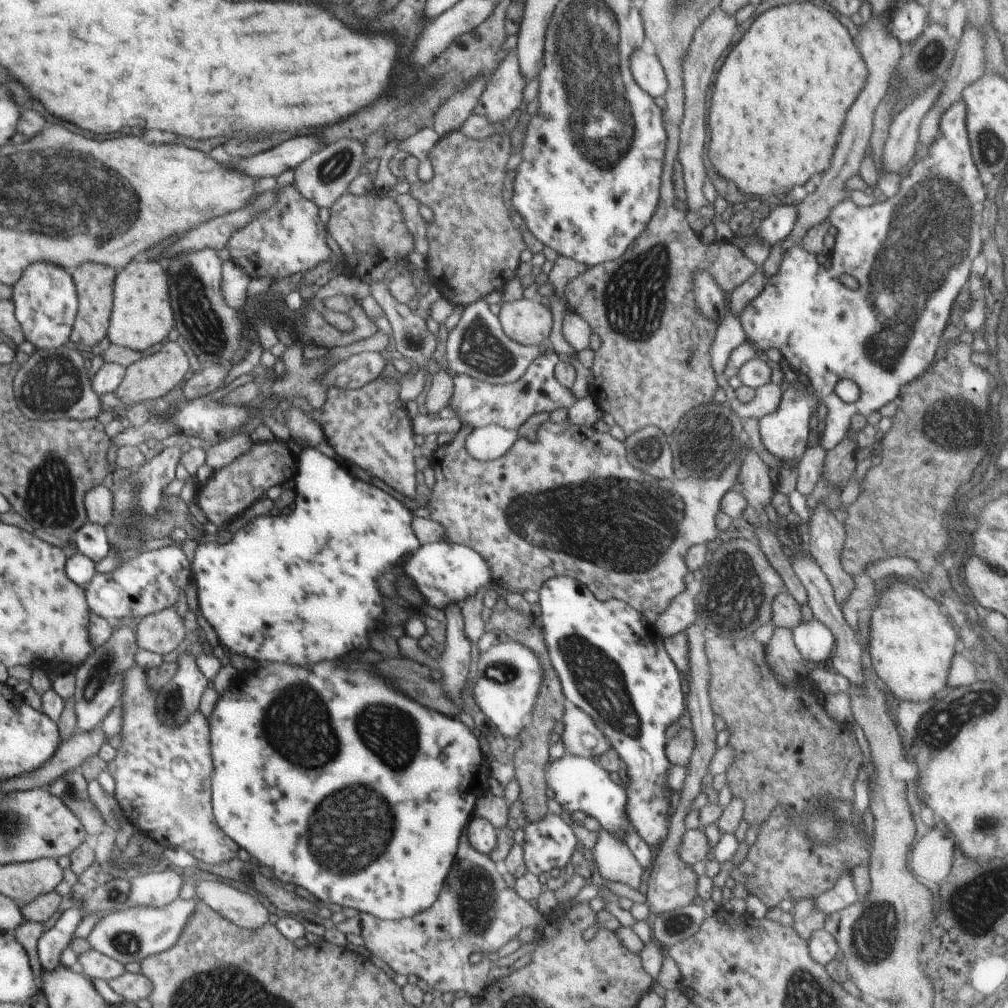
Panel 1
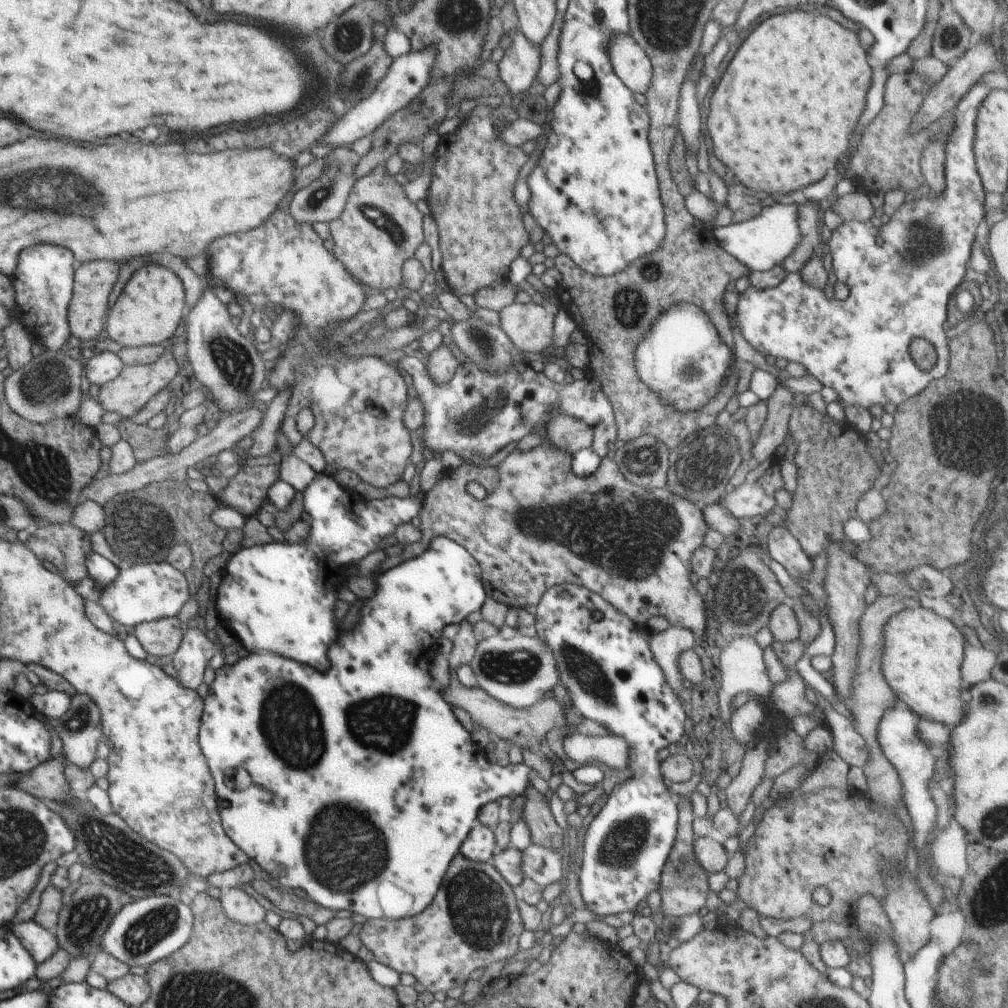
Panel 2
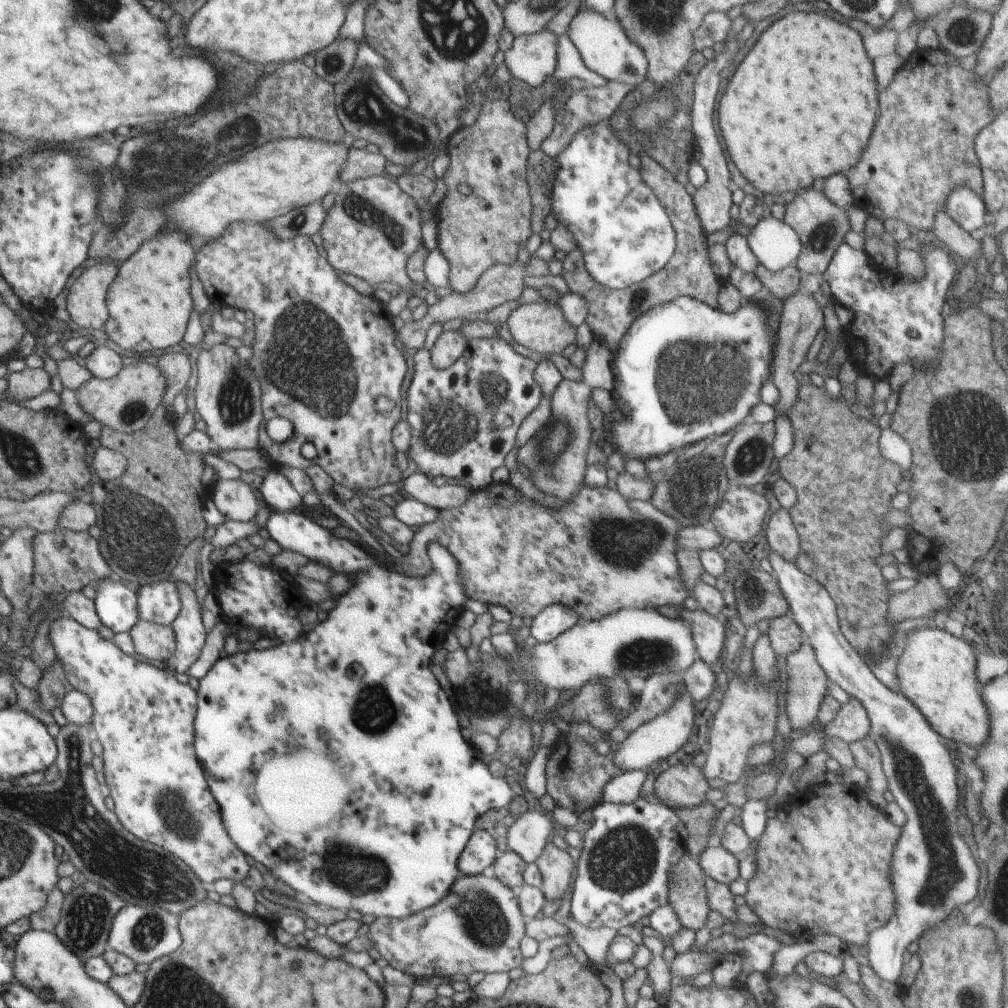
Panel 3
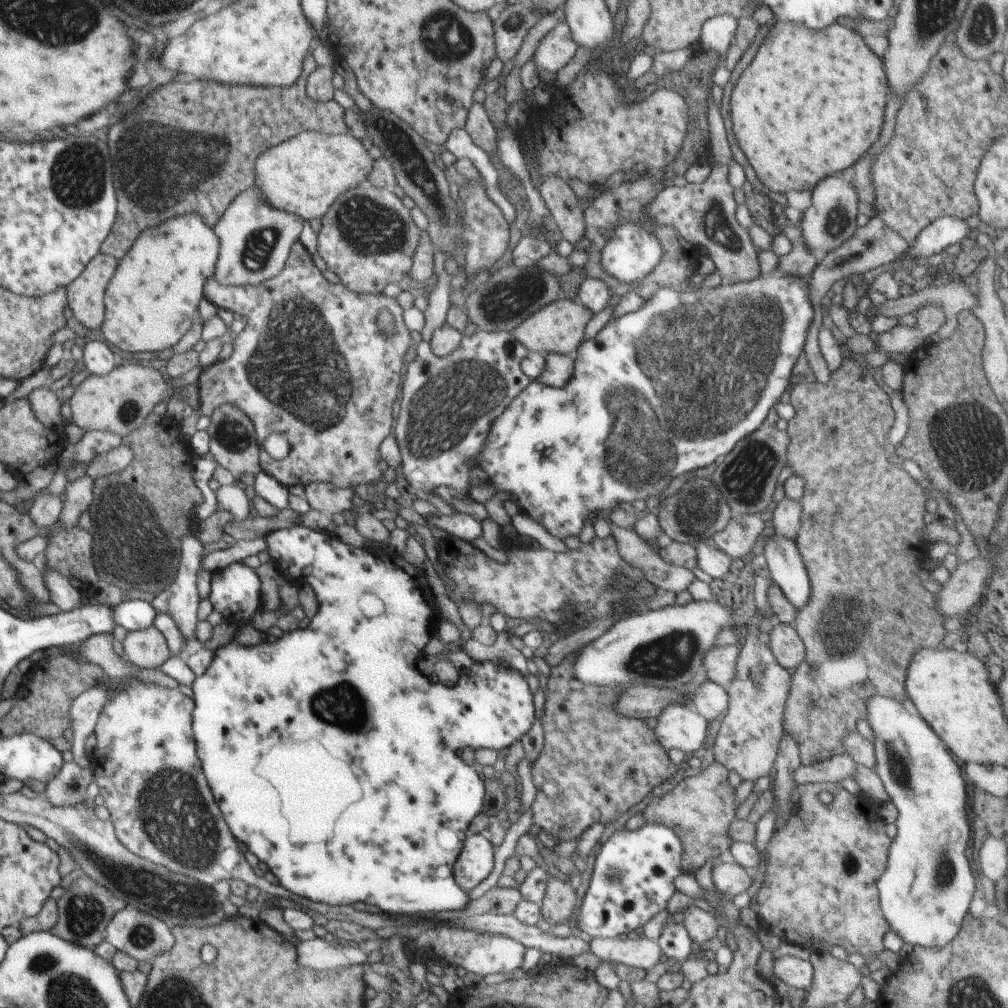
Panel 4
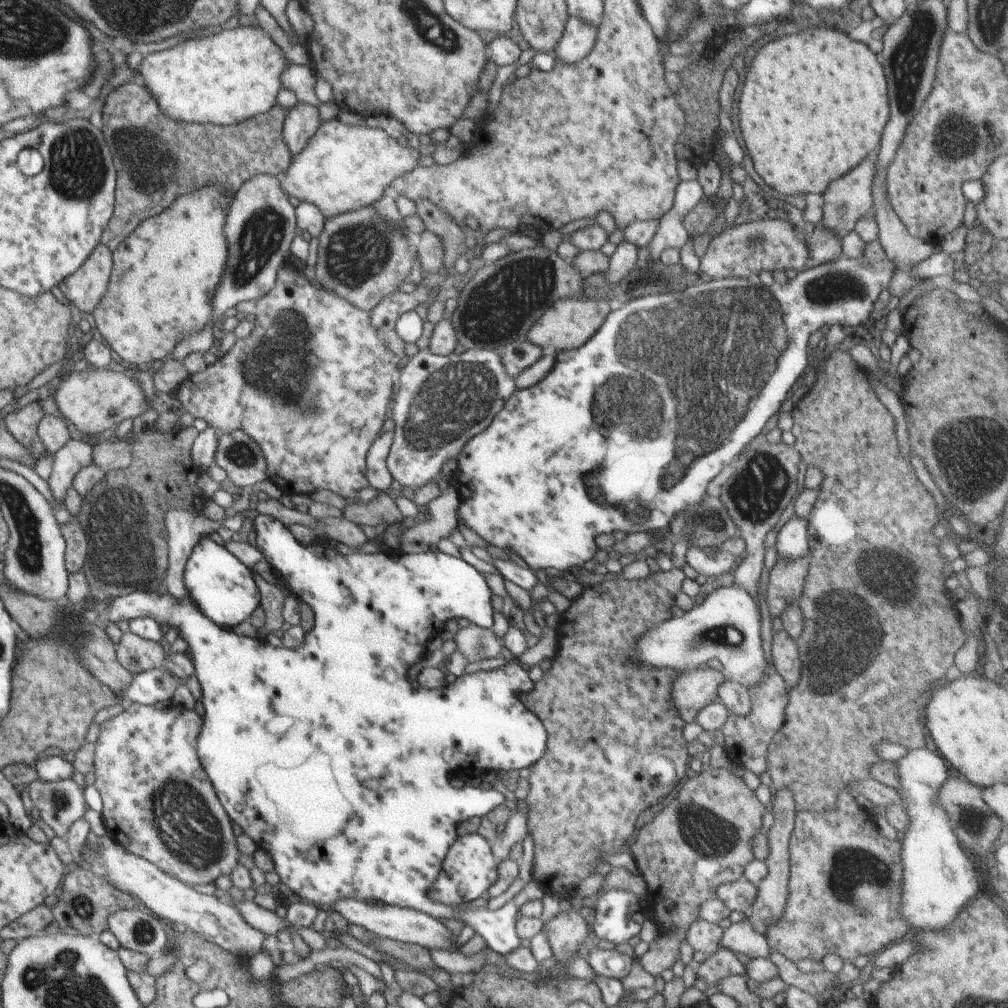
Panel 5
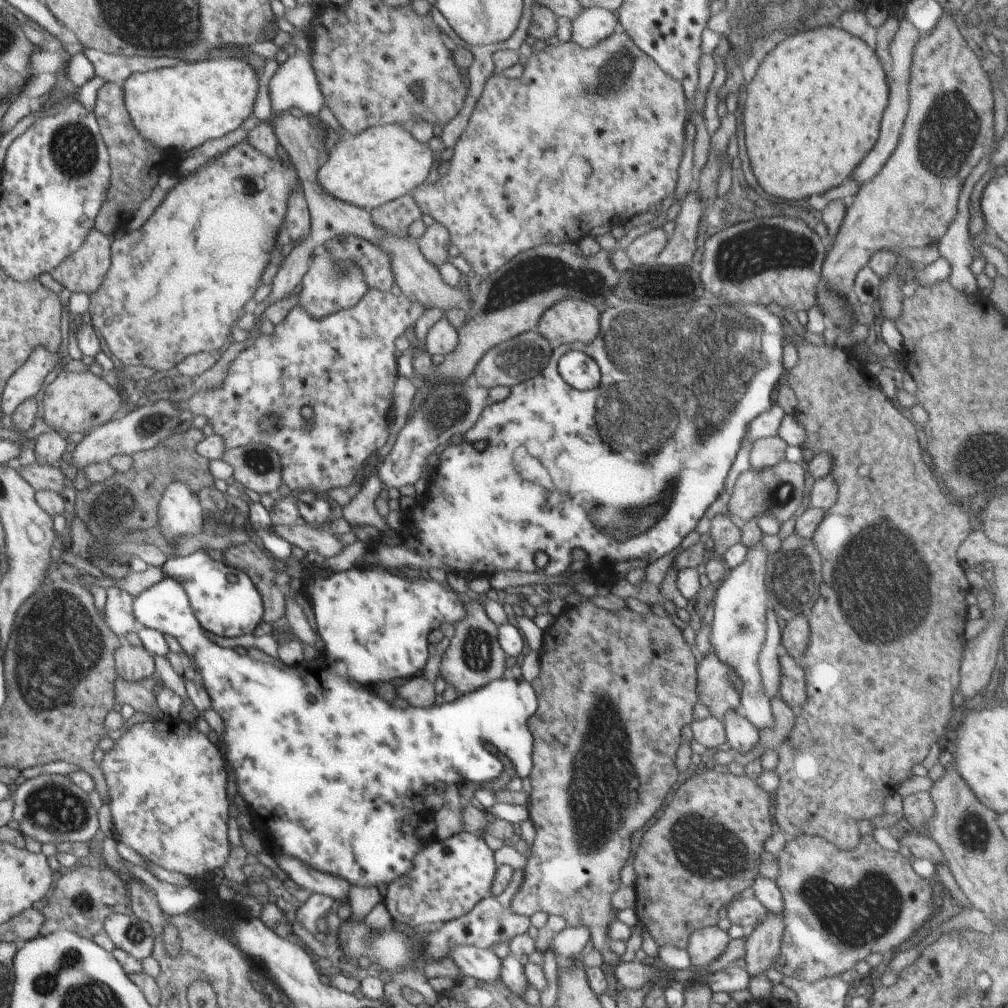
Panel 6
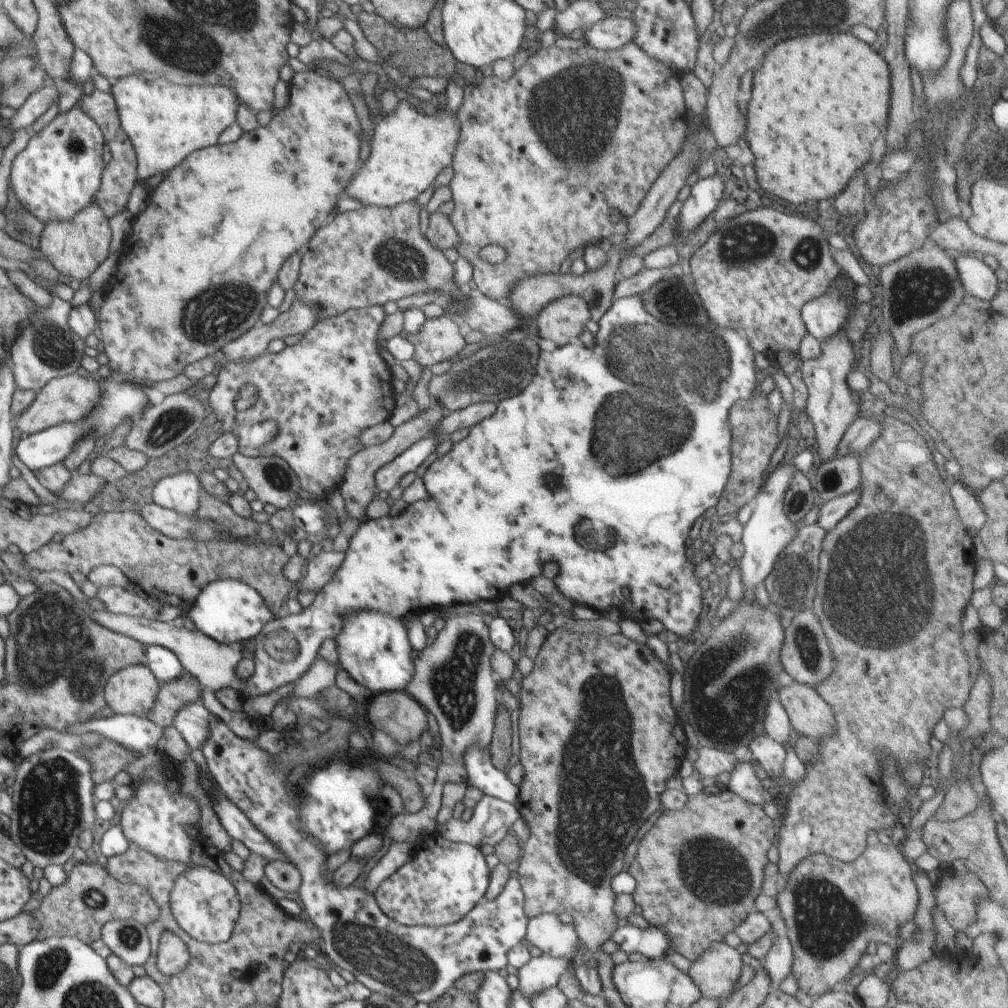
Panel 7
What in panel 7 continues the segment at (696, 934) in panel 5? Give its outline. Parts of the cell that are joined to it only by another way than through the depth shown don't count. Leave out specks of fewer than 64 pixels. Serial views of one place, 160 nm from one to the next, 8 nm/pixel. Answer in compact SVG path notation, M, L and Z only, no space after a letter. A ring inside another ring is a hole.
M725 942L714 943L689 969L702 999L712 999L723 1007L737 989L734 987L742 972L742 955Z

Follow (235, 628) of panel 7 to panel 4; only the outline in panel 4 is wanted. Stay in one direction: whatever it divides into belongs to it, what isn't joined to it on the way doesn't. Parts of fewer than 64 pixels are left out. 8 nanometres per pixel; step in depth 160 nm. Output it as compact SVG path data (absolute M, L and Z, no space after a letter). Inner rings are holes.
M242 561L212 572L210 602L231 623L251 622L258 612L261 594L256 571Z

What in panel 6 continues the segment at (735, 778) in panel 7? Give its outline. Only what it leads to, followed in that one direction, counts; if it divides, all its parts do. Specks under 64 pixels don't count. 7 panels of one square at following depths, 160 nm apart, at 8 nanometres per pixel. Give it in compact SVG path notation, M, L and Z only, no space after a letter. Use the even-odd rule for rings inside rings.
M737 710L725 713L724 725L728 748L736 748L746 754L752 752L756 748L756 744L760 742L759 730L748 723Z

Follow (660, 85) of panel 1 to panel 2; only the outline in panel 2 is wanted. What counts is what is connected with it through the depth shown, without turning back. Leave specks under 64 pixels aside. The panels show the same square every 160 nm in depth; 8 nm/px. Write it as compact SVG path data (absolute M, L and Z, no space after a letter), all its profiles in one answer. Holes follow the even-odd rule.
M618 33L608 41L607 55L614 74L634 93L645 94L653 75L645 50L628 33Z

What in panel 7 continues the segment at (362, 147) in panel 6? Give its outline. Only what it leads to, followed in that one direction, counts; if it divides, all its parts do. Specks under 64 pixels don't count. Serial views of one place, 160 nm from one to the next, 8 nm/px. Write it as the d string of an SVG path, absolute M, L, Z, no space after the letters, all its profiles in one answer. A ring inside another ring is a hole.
M401 99L396 111L390 116L386 116L377 124L371 132L372 143L370 156L364 165L360 165L357 174L349 182L344 190L345 195L352 196L367 206L372 207L393 207L402 203L409 203L416 200L424 190L430 188L436 176L447 166L452 166L457 142L459 139L459 120L457 115L452 114L445 102L437 105L435 114L421 114L409 103Z

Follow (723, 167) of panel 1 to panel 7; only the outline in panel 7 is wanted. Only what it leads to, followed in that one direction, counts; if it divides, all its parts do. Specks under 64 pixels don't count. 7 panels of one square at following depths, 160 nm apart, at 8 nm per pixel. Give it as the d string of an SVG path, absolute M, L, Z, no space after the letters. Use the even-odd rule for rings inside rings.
M851 32L835 33L835 34L802 34L795 38L790 38L776 44L772 50L766 52L760 66L754 70L752 96L747 103L747 113L745 121L747 122L746 140L750 146L750 150L755 156L755 171L757 174L758 184L768 194L773 194L790 202L790 204L802 204L802 202L810 202L816 198L825 207L836 196L838 196L845 186L867 167L869 161L872 160L872 144L876 142L876 138L880 136L884 124L889 122L889 110L891 109L891 72L889 71L887 62L881 53L876 54L866 42L856 40Z

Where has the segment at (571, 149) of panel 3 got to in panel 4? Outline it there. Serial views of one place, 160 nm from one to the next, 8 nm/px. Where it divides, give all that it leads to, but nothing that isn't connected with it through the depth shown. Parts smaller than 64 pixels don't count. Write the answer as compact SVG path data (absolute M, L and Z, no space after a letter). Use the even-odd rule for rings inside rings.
M636 218L631 219L628 224L619 226L614 230L606 248L602 251L601 265L606 269L606 272L609 272L621 282L631 284L636 280L643 280L652 271L660 268L658 263L661 262L661 256L666 250L661 248L656 236L647 232L646 227L644 222L640 222Z

